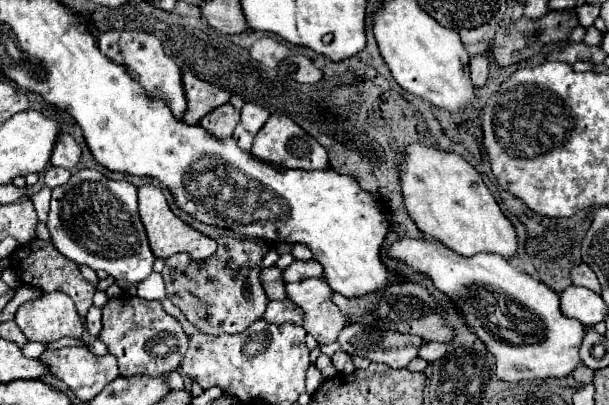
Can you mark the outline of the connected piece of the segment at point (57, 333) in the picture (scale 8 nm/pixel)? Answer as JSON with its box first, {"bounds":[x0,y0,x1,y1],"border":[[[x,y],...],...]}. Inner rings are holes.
{"bounds":[16,292,84,344],"border":[[[50,292],[34,302],[26,302],[16,312],[16,324],[28,340],[42,344],[72,336],[80,338],[84,332],[82,318],[78,316],[70,296]]]}

